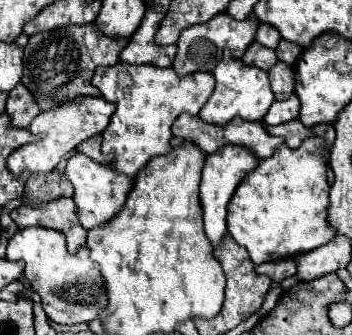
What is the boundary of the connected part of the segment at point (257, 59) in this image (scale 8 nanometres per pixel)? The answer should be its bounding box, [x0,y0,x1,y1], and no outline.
[242,42,278,70]

